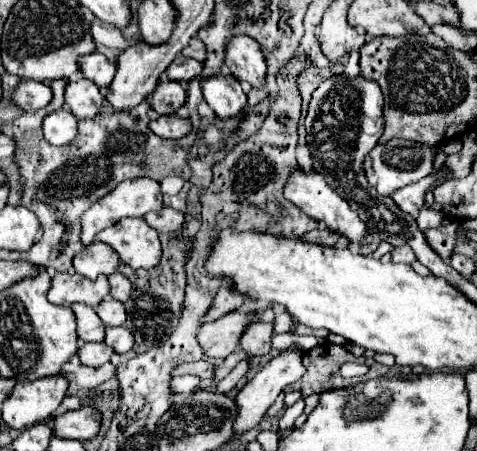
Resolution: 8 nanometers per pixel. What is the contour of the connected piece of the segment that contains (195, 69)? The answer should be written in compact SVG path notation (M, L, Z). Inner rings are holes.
M178 55L166 69L166 75L170 81L190 81L190 79L202 75L202 63L198 63L196 59Z

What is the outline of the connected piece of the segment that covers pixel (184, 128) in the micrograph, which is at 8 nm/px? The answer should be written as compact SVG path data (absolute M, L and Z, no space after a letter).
M160 115L158 119L150 121L150 129L164 139L182 139L192 131L192 121L178 115Z

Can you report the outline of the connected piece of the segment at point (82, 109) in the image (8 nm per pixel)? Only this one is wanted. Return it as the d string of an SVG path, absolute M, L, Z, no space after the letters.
M78 77L66 85L66 105L76 119L92 119L100 113L104 99L100 95L100 89L90 79Z

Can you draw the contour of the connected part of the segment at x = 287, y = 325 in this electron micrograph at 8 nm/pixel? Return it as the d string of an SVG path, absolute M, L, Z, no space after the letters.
M278 311L274 331L276 333L288 333L292 329L294 329L294 319L290 319L290 315L286 315L286 311Z

